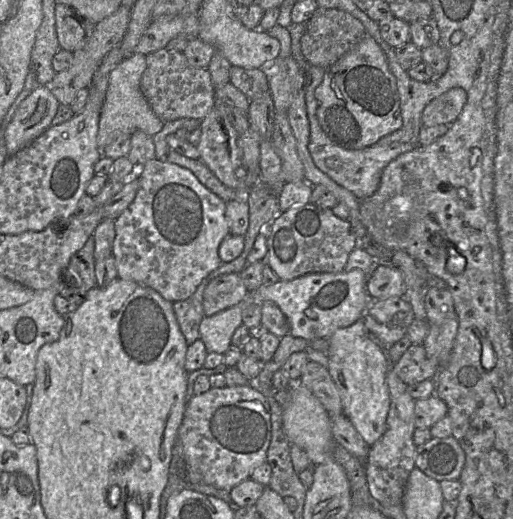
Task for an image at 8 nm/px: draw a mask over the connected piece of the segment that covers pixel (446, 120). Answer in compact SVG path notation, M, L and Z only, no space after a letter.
M460 87L451 88L434 98L423 110L421 118L422 125L452 124L461 113L466 99L467 94Z

